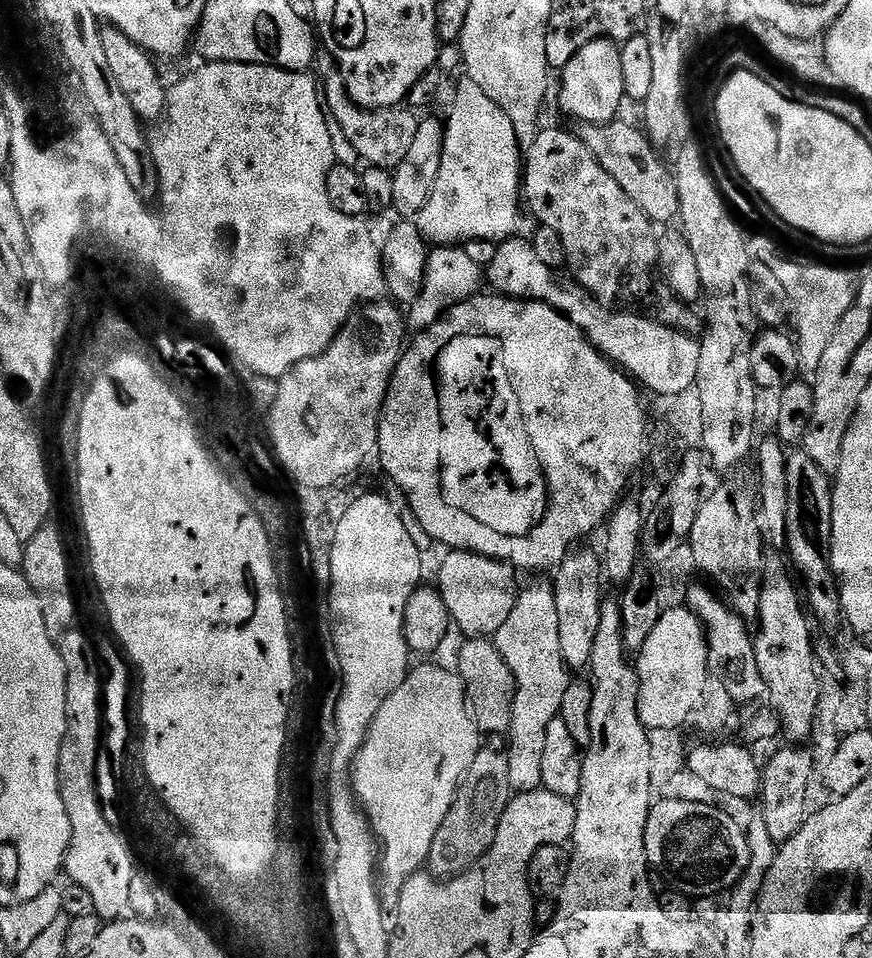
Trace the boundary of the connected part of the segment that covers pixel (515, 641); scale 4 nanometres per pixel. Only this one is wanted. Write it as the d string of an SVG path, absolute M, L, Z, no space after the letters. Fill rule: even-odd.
M551 583L525 587L517 605L501 629L494 635L501 652L516 679L513 702L512 748L507 749L510 762L510 786L513 793L537 791L542 785L542 750L546 750L546 730L560 716L563 696L570 683L570 672L564 663L558 642L558 606Z

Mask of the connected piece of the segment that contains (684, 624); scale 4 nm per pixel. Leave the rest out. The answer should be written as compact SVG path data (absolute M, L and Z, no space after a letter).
M669 607L661 616L658 626L654 626L654 634L644 651L638 656L640 674L640 693L638 694L638 714L644 727L649 730L683 729L684 716L690 715L690 709L698 706L700 688L706 682L706 664L708 663L708 634L704 623L699 620L692 609Z

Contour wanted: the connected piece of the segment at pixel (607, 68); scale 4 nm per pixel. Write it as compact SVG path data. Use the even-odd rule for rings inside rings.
M595 40L590 46L582 46L574 58L562 69L564 76L560 80L560 108L568 116L580 120L581 125L610 124L617 119L620 112L620 103L625 103L624 83L622 82L621 45L611 40Z

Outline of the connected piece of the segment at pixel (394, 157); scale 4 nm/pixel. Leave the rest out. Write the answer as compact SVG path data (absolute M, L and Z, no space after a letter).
M319 47L314 61L314 70L318 72L320 88L323 92L322 102L329 117L342 128L348 141L356 148L361 158L369 167L394 170L406 158L411 143L417 134L419 117L409 109L366 109L360 108L349 98L345 79L333 55L325 47Z

